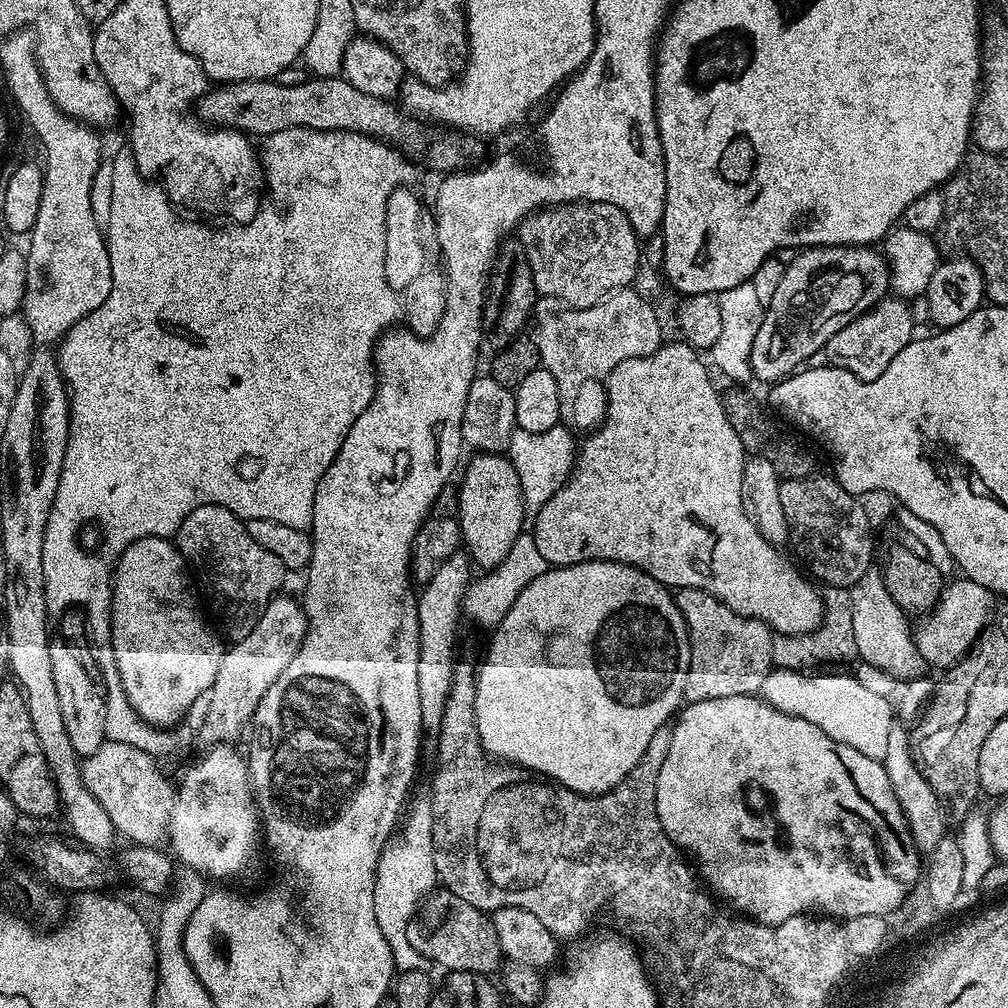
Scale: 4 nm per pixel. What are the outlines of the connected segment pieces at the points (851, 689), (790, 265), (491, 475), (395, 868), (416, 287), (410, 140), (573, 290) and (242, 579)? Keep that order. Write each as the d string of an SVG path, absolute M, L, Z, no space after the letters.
M773 667L766 678L766 682L760 687L759 695L767 700L770 706L778 709L779 712L785 712L798 718L806 718L806 722L818 726L818 730L822 730L827 736L834 738L834 742L854 746L854 750L858 750L875 760L883 761L886 754L886 738L888 737L888 732L894 726L892 708L888 705L890 703L889 697L869 691L852 674L848 674L848 676L808 675L812 674L804 670L796 671L794 669Z
M872 246L806 248L784 265L782 283L766 306L753 342L752 376L775 382L807 365L812 355L823 353L826 342L850 322L885 299L890 292L887 259Z
M482 452L473 457L468 465L463 465L464 477L460 480L460 538L471 563L481 564L481 569L487 570L510 554L510 546L525 531L526 509L518 470L514 470L507 455Z
M427 795L409 799L406 804L406 811L399 821L398 827L392 833L391 838L384 843L382 854L376 863L376 877L374 878L374 918L378 918L378 930L382 930L382 938L392 951L392 957L400 972L410 970L425 971L429 967L430 961L423 951L420 952L412 945L412 940L408 937L408 923L412 920L412 915L417 915L422 901L437 887L438 877L434 866L434 814L432 813L432 802Z
M396 189L386 204L386 280L397 296L401 317L409 331L429 336L445 308L443 256L438 246L433 211L423 208L411 189Z
M343 75L308 78L305 84L276 83L280 82L270 79L221 83L196 101L195 115L209 126L232 128L249 138L267 138L291 128L311 128L314 132L357 132L395 146L409 157L424 156L425 162L439 174L459 172L485 159L485 141L481 137L459 130L427 132L415 115L399 107L396 109L392 100L362 94L362 90L350 86Z
M592 198L589 204L561 202L550 208L539 209L524 217L518 229L518 239L524 246L526 263L530 266L534 286L541 297L570 308L589 308L615 292L633 283L636 271L642 268L642 240L637 236L630 218L608 204L603 198Z
M217 504L198 506L182 522L182 526L176 531L174 537L176 549L184 556L189 565L196 567L200 580L208 592L213 592L220 600L232 600L232 608L240 620L252 622L264 611L264 607L271 602L272 597L281 591L284 584L286 569L283 562L274 558L270 550L262 550L254 538L250 538L245 521Z

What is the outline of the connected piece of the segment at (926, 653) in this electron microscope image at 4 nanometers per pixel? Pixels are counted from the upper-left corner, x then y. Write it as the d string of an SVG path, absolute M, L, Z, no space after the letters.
M959 579L953 584L952 581L945 583L944 589L940 591L940 599L936 601L932 611L914 628L917 650L922 654L925 665L932 667L933 664L939 670L951 668L971 650L973 642L988 624L993 611L994 593L991 590L973 580Z

